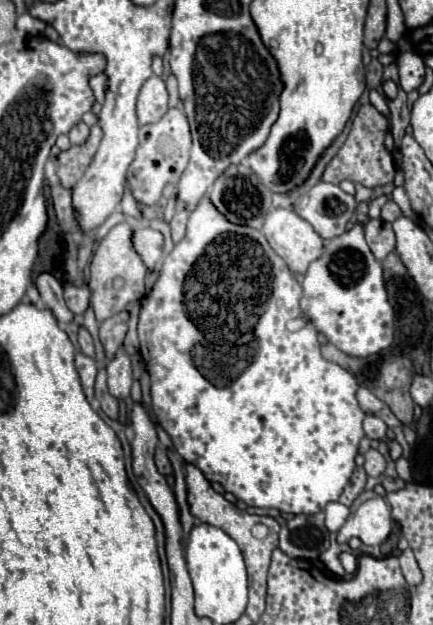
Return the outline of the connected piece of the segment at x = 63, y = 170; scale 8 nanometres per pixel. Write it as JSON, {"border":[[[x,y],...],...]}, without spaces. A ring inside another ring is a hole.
{"border":[[[94,125],[90,127],[90,137],[84,145],[72,147],[70,151],[64,151],[56,157],[56,171],[62,187],[74,187],[74,183],[84,175],[86,167],[94,159],[100,139],[102,139],[102,129]]]}

